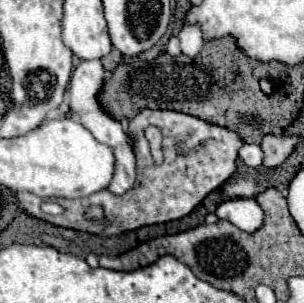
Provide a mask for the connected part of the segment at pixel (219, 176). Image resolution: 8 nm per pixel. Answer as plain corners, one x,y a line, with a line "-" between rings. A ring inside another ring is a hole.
140,110
128,126
128,136
134,140
134,154
138,160
138,176
136,184
130,188
130,192
116,196
108,190
102,190
94,196
78,198
78,200
66,200
58,198
56,202
64,206
62,216
48,216
40,212
42,198
30,194
30,192
16,192
16,200
20,208
44,222
50,222
54,226
64,226
80,232
90,232
98,236
116,236
128,230
136,230
140,226
150,224
162,224
170,220
178,220
188,216
212,190
220,188
234,172
236,172
236,160
238,160
238,148
244,144
242,138
222,126
208,124
196,116
184,114
184,112
170,112
170,110
-
146,126
158,126
162,132
162,152
164,162
156,166
150,156
150,144
144,138
-
90,206
100,206
104,210
102,220
88,220
84,214

